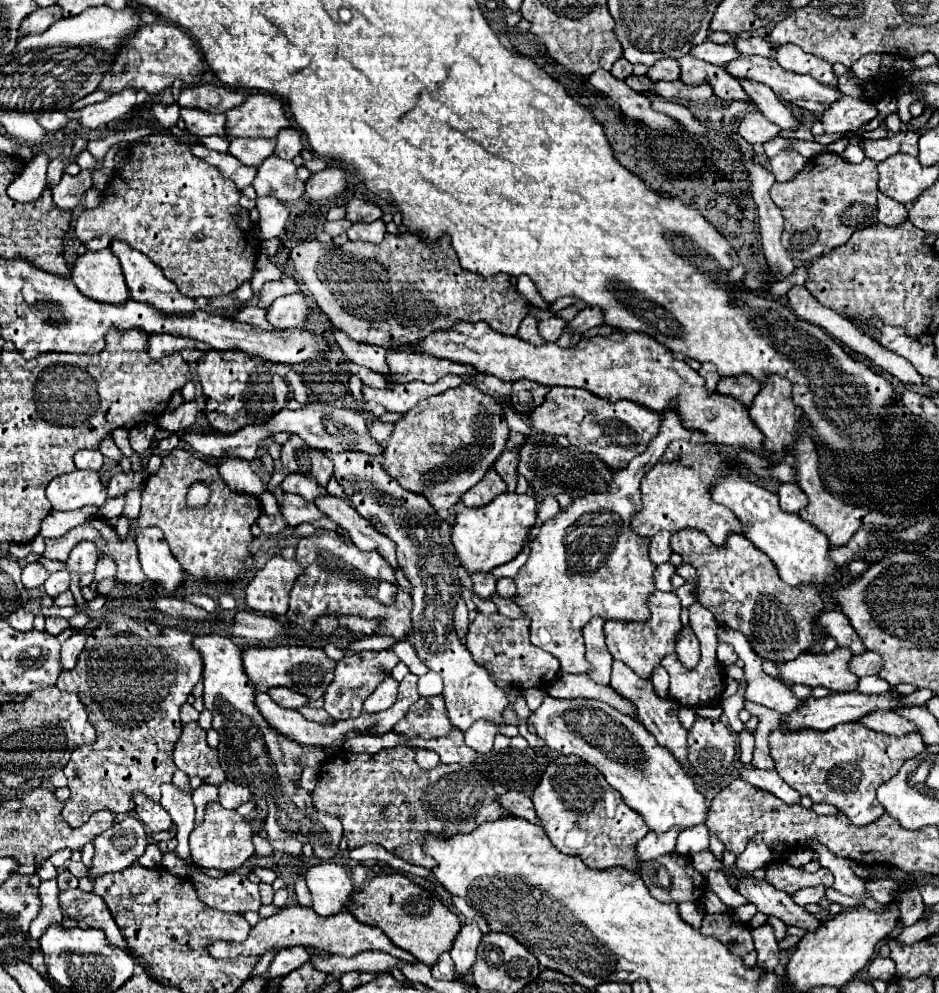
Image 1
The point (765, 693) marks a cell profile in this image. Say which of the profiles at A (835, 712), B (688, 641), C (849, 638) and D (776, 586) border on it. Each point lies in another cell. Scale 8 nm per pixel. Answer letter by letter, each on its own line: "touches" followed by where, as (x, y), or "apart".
A: touches (795, 710)
B: apart
C: apart
D: touches (756, 654)

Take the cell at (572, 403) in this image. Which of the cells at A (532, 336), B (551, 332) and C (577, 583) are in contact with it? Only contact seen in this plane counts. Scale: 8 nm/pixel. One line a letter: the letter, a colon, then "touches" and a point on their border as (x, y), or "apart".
A: apart
B: apart
C: touches (646, 447)

